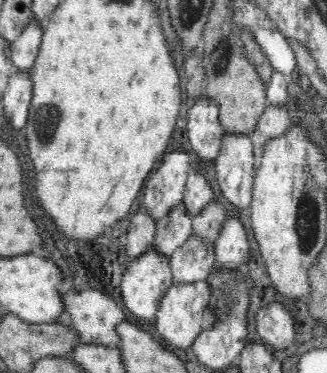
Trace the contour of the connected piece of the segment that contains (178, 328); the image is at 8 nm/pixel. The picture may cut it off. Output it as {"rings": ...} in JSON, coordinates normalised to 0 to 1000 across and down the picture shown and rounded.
{"rings":[[[602,753],[581,764],[526,761],[486,812],[477,842],[474,890],[492,901],[498,920],[523,933],[566,938],[587,928],[615,887],[627,882],[633,815],[645,807],[633,753]]]}

